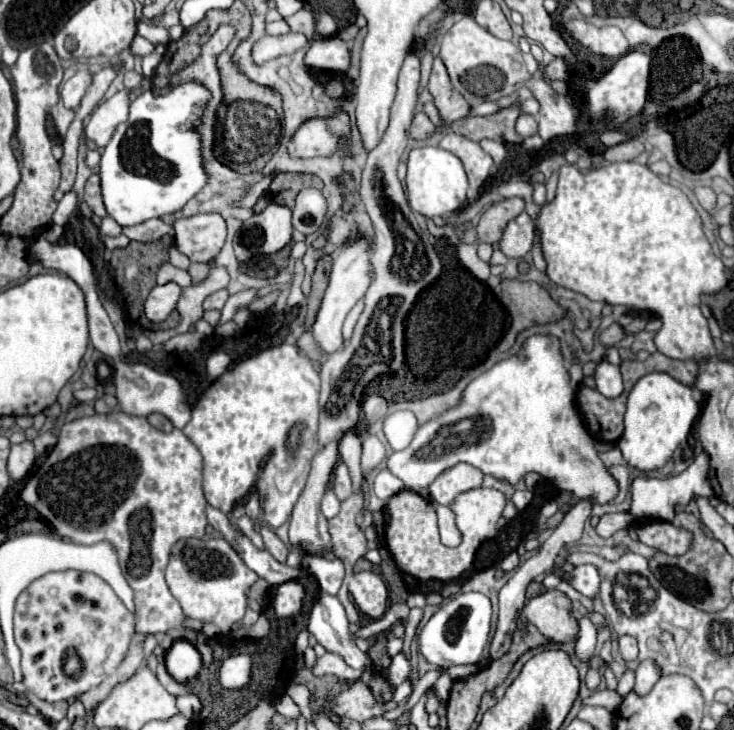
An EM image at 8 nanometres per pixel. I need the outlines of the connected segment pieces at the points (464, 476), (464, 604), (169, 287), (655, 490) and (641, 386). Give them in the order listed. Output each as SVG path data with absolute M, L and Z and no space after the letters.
M457 463L451 469L443 471L431 483L429 491L433 501L437 501L439 505L449 505L459 493L481 487L481 481L483 481L483 473L479 469L475 469L469 463Z
M461 593L449 597L419 633L419 653L435 667L479 663L491 629L491 601L483 593Z
M173 281L153 287L153 291L149 293L149 297L145 301L145 317L155 323L165 321L171 315L171 311L175 311L181 291L183 289Z
M699 453L695 461L679 475L671 475L663 479L635 477L631 483L631 515L651 519L651 521L673 521L677 505L687 507L697 497L707 497L707 499L713 497L713 489L707 479L707 473L709 473L709 455Z
M649 373L641 377L627 397L625 431L617 441L625 461L631 467L653 471L663 467L677 445L691 433L693 421L699 415L699 405L693 399L693 389L679 383L669 373Z

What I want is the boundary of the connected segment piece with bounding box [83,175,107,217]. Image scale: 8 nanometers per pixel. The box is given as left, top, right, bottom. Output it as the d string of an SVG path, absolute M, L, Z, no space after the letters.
M91 175L87 179L85 191L83 191L83 199L85 199L85 203L91 207L91 211L97 217L105 217L107 215L105 205L103 205L103 199L101 199L101 187L99 187L99 177L97 175Z

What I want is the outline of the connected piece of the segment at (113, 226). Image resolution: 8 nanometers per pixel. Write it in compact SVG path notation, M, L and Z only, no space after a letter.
M105 217L101 221L101 227L99 229L101 229L101 235L105 235L105 237L119 237L123 233L121 225L117 225L111 217Z

